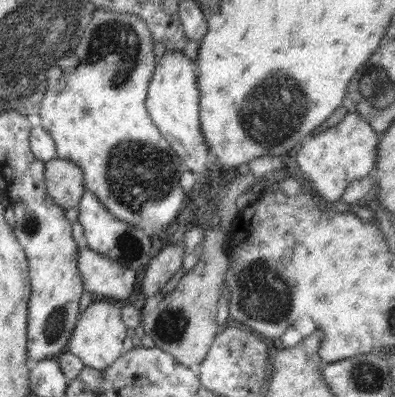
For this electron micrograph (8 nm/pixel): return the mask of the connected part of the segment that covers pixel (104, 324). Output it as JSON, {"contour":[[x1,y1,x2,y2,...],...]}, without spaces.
{"contour":[[101,298,97,302,92,302,86,310,79,315,78,321,72,330,66,345,66,351,73,353,82,360,85,366,94,369,106,369,112,365,122,354,124,349,124,339,127,338,127,326,120,318,121,305,106,303]]}

